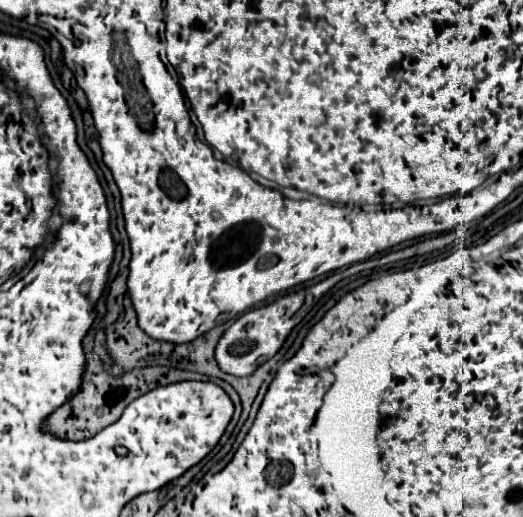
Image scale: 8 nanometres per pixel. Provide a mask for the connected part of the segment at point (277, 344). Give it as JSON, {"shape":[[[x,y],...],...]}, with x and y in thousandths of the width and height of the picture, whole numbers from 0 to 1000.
{"shape":[[[667,522],[660,526],[644,526],[614,545],[606,545],[602,553],[591,553],[583,561],[572,561],[572,565],[556,565],[549,573],[537,573],[530,576],[522,588],[514,592],[499,592],[499,596],[484,596],[476,603],[468,603],[465,611],[457,611],[434,638],[430,646],[423,650],[415,673],[411,673],[411,696],[415,696],[415,708],[442,723],[442,727],[476,727],[484,723],[499,704],[507,704],[514,692],[522,692],[533,673],[541,669],[541,662],[549,658],[549,650],[556,646],[556,638],[564,634],[564,619],[556,619],[556,611],[579,592],[583,584],[583,573],[595,569],[602,584],[608,582],[633,553],[641,553],[652,538],[663,538],[667,534]]]}

